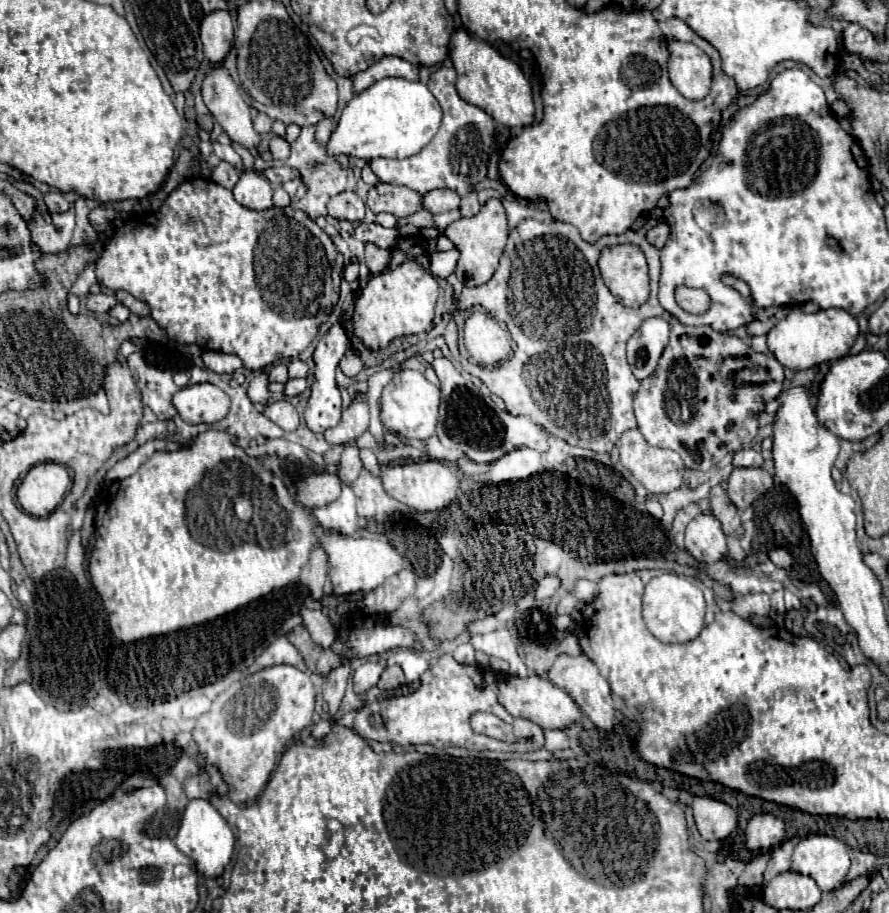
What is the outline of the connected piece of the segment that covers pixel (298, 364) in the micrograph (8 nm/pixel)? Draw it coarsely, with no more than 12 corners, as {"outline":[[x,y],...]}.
{"outline":[[300,359],[290,361],[290,377],[306,377],[308,365]]}

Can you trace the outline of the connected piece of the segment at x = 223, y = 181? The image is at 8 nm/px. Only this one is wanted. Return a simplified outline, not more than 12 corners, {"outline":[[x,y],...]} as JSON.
{"outline":[[220,163],[212,179],[232,189],[240,171],[230,163]]}

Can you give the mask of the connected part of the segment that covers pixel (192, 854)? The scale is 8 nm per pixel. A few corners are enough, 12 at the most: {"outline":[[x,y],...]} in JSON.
{"outline":[[206,799],[188,803],[174,843],[202,877],[234,853],[228,823]]}

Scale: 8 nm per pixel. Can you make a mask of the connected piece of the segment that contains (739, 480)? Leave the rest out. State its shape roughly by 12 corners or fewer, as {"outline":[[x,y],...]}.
{"outline":[[734,469],[726,493],[738,509],[772,487],[764,469]]}

